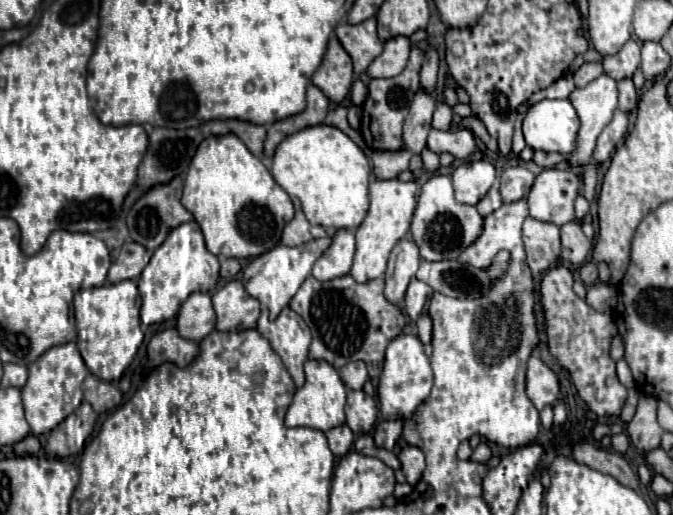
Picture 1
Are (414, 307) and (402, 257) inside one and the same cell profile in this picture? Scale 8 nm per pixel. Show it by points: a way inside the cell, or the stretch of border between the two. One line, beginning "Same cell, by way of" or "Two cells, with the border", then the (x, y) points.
Two cells, with the border (402, 306), (403, 301), (405, 300), (405, 295), (408, 286), (410, 285), (410, 282), (413, 280), (413, 277), (415, 277)

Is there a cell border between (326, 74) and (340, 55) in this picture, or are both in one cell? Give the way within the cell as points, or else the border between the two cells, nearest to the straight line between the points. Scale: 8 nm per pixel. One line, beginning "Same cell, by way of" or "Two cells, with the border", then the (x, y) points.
Same cell, by way of (330, 63)

